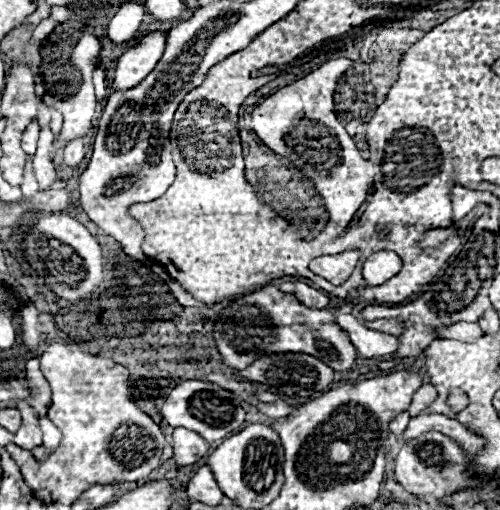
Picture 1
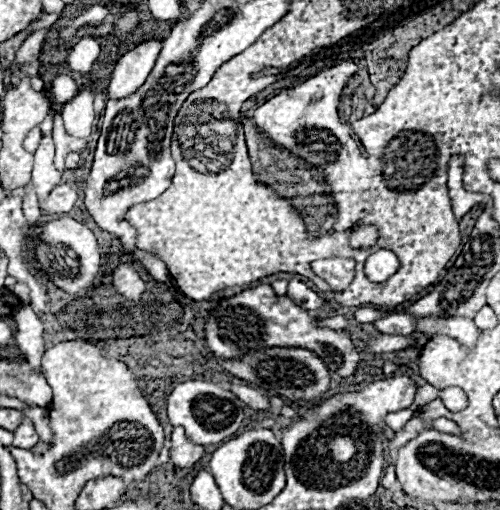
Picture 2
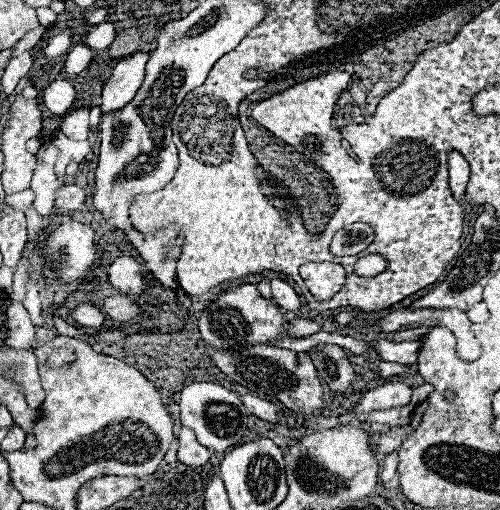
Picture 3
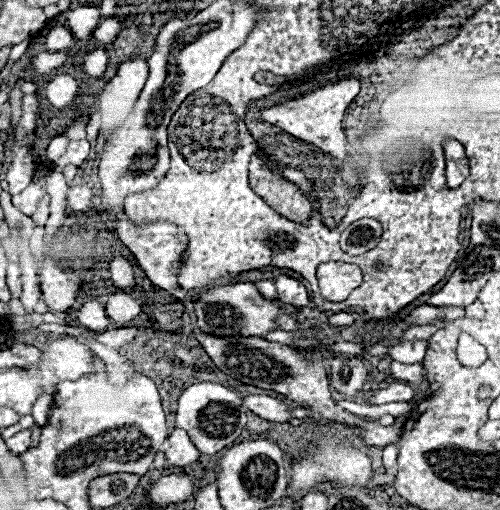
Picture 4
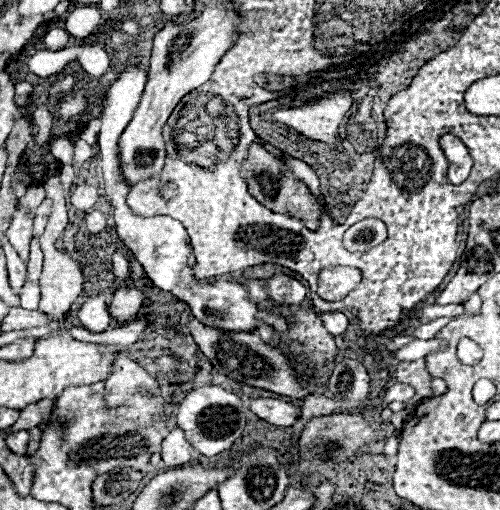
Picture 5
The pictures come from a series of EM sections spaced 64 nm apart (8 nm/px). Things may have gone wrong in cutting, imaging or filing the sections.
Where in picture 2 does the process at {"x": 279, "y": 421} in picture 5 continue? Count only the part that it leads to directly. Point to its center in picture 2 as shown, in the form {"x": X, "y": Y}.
{"x": 255, "y": 400}

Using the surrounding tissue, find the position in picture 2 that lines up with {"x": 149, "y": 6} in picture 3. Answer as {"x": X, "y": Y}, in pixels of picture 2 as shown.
{"x": 155, "y": 3}

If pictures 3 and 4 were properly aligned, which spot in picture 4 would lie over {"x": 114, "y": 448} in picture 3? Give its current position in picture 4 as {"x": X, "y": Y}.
{"x": 113, "y": 448}

